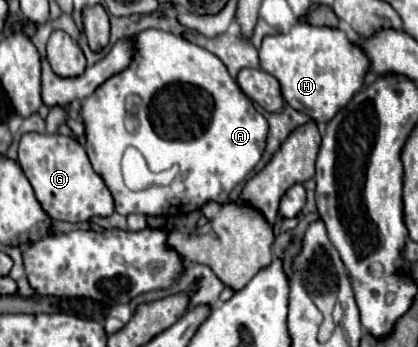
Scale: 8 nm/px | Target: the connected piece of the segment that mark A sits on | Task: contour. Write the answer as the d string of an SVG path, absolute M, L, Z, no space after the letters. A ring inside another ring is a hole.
M157 29L139 33L135 41L137 53L131 65L123 73L111 77L111 81L105 81L81 103L81 117L87 135L85 149L95 173L101 175L115 199L115 211L121 215L179 215L183 209L185 213L197 211L207 201L223 203L233 187L245 181L249 171L259 163L269 133L267 119L247 97L243 97L243 91L235 85L235 79L227 73L223 61L207 49ZM129 145L137 147L151 167L157 163L155 167L167 169L177 163L181 169L179 175L167 187L151 187L147 191L127 189L121 179L121 157Z

